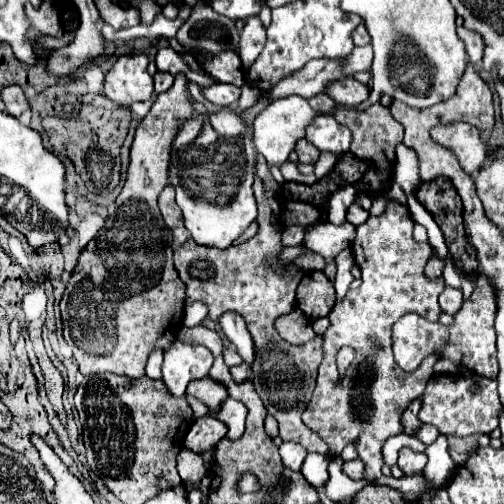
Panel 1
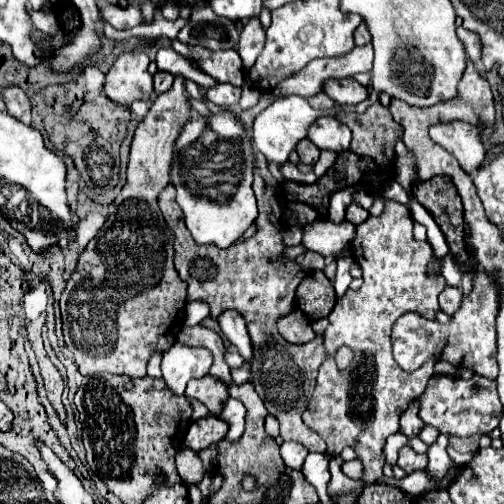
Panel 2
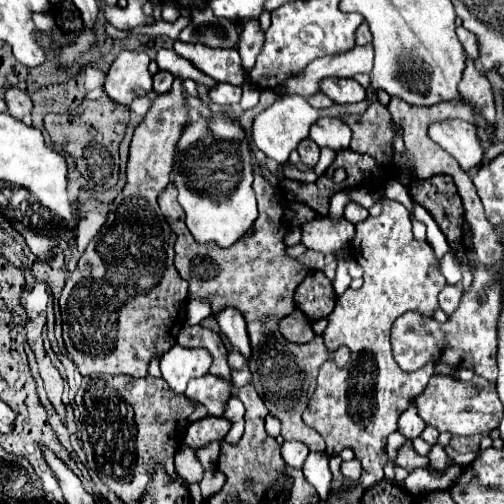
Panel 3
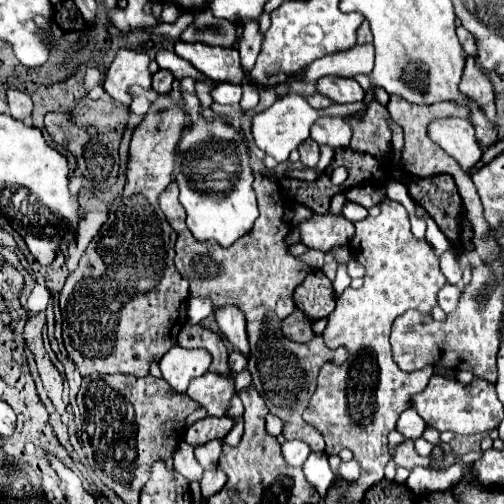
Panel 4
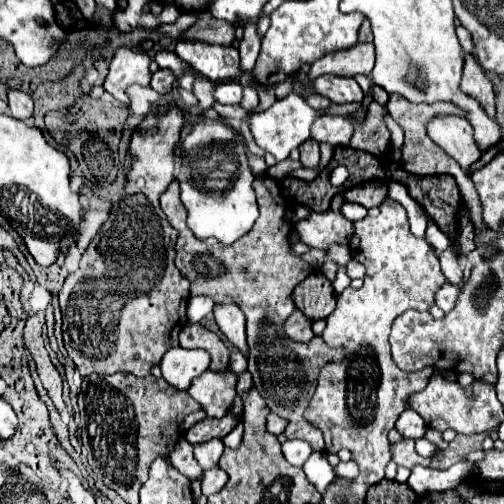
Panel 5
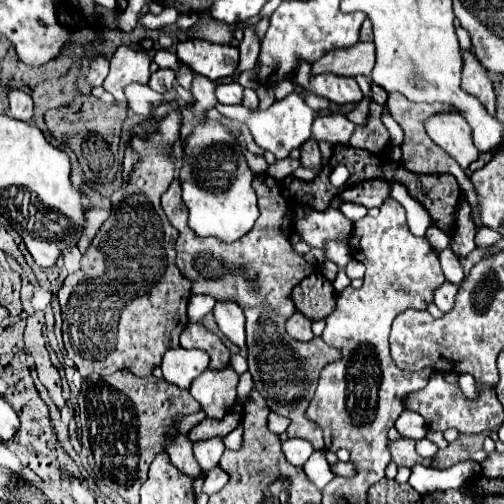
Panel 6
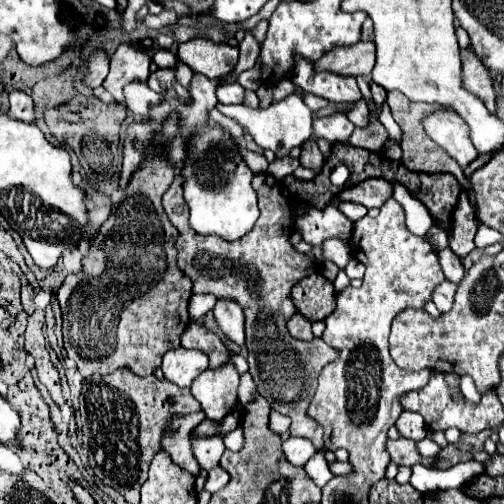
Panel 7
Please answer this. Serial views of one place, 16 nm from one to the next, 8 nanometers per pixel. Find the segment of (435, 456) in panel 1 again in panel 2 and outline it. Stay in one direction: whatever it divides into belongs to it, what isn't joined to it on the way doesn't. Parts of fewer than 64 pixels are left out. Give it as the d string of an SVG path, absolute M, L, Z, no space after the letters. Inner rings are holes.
M440 434L438 436L438 440L430 446L430 450L428 450L428 466L426 466L426 472L430 474L430 476L434 476L434 478L442 478L442 476L446 476L446 472L454 466L454 462L452 462L452 458L448 456L448 452L446 452L446 446L448 446L448 438L450 438L450 434Z

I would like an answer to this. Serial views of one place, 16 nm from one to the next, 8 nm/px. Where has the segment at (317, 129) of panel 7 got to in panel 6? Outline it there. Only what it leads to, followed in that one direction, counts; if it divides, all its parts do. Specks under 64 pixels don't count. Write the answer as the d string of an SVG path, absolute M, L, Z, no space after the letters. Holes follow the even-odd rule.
M332 114L332 116L320 116L314 120L312 136L316 140L326 140L332 146L348 144L352 130L354 130L354 124L344 114Z

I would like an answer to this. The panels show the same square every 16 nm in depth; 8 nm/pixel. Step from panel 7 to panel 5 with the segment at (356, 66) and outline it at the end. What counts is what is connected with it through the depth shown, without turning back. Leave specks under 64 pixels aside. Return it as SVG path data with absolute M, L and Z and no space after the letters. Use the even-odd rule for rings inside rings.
M354 44L352 48L330 52L328 56L322 56L320 60L312 62L310 68L310 80L322 74L334 74L334 76L356 76L356 74L370 74L374 68L374 44Z

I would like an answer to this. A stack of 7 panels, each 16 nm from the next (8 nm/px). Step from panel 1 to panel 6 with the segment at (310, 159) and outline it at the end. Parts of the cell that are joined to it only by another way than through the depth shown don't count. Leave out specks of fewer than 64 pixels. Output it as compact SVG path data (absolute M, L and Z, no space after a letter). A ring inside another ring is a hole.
M314 138L306 140L302 146L300 146L300 164L304 168L312 168L312 170L320 170L322 168L322 154L320 154L320 148L316 144Z

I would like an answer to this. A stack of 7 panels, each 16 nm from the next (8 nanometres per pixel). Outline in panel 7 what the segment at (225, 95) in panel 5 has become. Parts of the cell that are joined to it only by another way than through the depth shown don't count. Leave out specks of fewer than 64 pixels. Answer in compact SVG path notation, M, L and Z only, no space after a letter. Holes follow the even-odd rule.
M224 82L216 90L216 96L222 104L242 104L244 102L244 88L238 82Z

